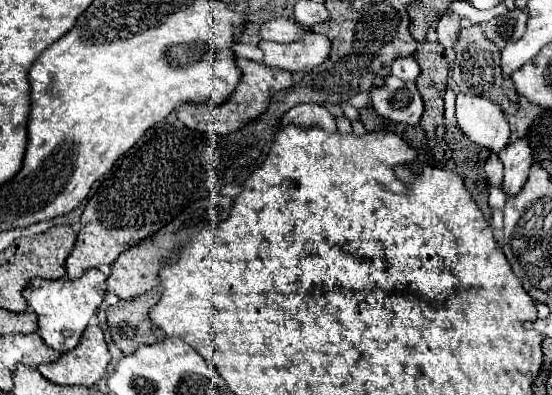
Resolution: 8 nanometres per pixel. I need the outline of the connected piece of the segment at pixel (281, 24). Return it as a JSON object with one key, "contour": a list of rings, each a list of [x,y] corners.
{"contour":[[[288,18],[268,20],[260,24],[260,30],[258,30],[262,40],[272,40],[272,42],[294,42],[304,32],[306,32],[304,28],[300,28],[294,20],[288,20]]]}

